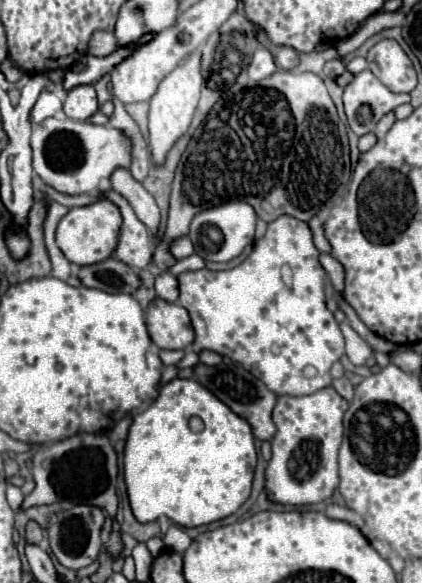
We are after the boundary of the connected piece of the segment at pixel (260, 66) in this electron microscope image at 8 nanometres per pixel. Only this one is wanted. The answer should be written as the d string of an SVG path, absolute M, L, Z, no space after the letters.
M260 47L260 49L254 53L254 57L252 57L250 65L248 65L248 75L250 75L252 79L264 79L264 77L272 75L274 71L278 71L278 67L276 67L276 63L274 63L274 55L272 55L268 49Z

